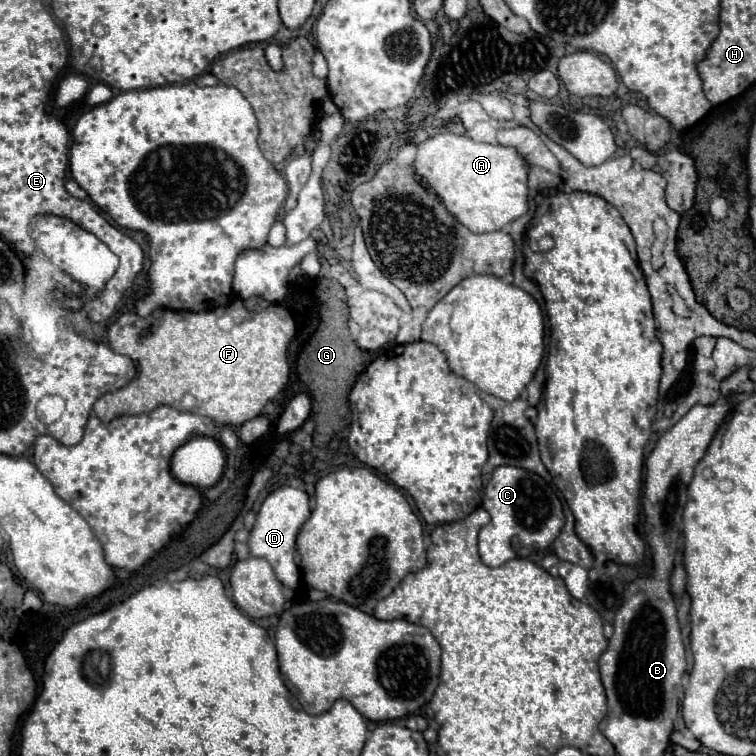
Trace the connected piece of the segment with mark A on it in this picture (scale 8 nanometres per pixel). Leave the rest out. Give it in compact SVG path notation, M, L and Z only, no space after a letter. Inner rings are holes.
M442 132L420 144L414 170L436 192L448 212L476 234L502 230L528 212L530 162L512 146L486 144L466 134Z

